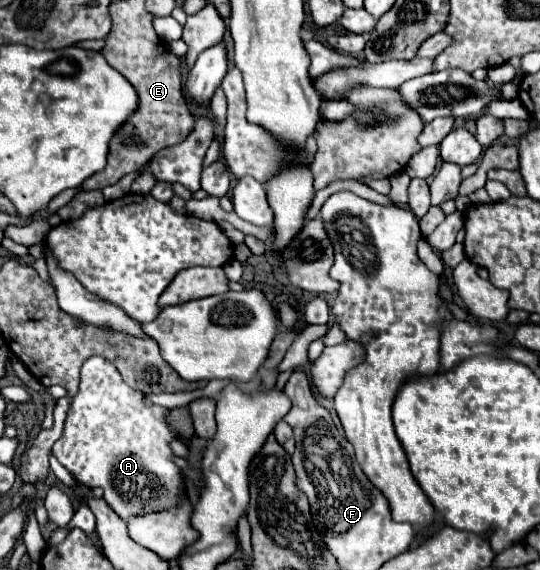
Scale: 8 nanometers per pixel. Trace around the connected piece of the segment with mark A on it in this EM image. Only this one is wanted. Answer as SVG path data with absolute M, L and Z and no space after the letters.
M90 357L81 367L79 392L72 399L63 435L54 443L51 452L76 477L76 481L86 487L100 487L106 503L118 517L122 517L122 521L130 521L132 515L174 509L178 505L180 489L186 489L186 475L174 463L170 443L176 435L166 421L166 413L166 407L152 405L140 391L130 389L110 361L104 357Z

